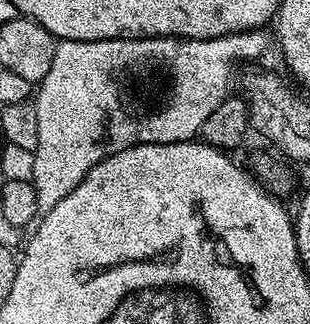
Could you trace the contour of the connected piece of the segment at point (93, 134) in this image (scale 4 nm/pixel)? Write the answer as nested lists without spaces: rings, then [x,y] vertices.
[[[248,29],[245,33],[229,33],[223,37],[213,37],[212,39],[192,39],[191,41],[187,37],[142,37],[141,39],[132,39],[131,41],[64,41],[59,40],[56,47],[56,55],[52,55],[52,67],[48,71],[48,75],[37,86],[38,89],[38,101],[36,100],[36,108],[38,111],[38,122],[40,123],[40,143],[34,149],[35,157],[35,171],[32,184],[35,189],[36,203],[38,204],[38,213],[43,214],[48,211],[52,211],[52,207],[56,207],[56,203],[60,203],[60,199],[64,199],[64,195],[68,195],[77,187],[80,182],[88,175],[88,171],[92,171],[92,167],[96,167],[96,163],[100,163],[106,157],[116,155],[120,151],[124,151],[128,147],[133,145],[163,145],[164,143],[176,143],[177,141],[193,141],[199,136],[204,127],[204,123],[207,119],[213,115],[216,111],[216,107],[220,107],[220,103],[225,101],[228,96],[228,90],[226,88],[230,85],[230,76],[234,73],[234,64],[237,61],[250,61],[253,57],[258,57],[266,49],[266,37],[265,32],[262,29]]]

